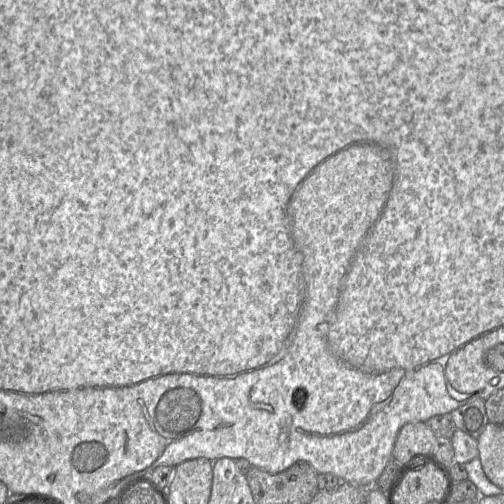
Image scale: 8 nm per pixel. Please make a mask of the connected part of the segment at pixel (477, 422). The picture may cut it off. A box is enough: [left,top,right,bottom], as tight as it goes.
[449,399,490,439]

